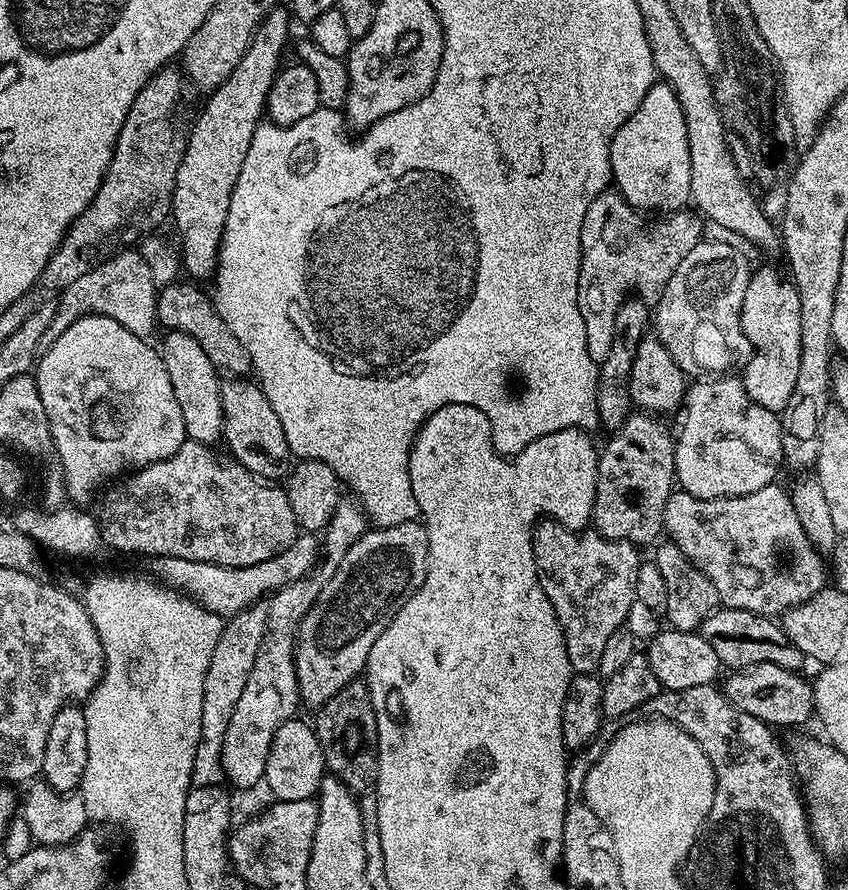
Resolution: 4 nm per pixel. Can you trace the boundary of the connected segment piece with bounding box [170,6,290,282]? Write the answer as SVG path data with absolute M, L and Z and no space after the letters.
M287 7L270 10L268 17L258 26L246 54L242 54L242 62L234 66L234 74L210 93L200 117L191 121L188 145L172 191L170 220L176 223L176 232L180 235L178 248L182 253L183 271L189 272L193 281L211 281L215 277L216 264L220 261L220 243L230 214L230 198L238 174L242 174L242 162L246 162L246 150L250 150L254 130L265 115L270 86L285 59L288 20L290 12Z

